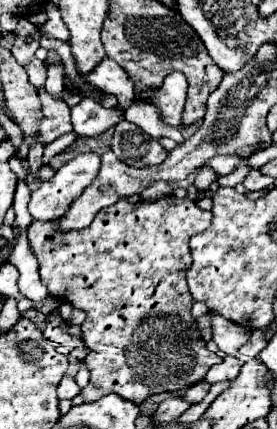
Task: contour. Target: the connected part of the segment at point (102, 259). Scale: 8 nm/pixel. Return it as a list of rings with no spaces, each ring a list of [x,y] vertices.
[[[176,196],[138,204],[122,198],[118,204],[100,210],[88,228],[68,234],[56,232],[56,222],[34,220],[30,224],[28,242],[38,258],[40,278],[48,292],[86,312],[82,324],[82,340],[88,346],[84,364],[90,372],[90,384],[82,390],[86,402],[116,392],[124,400],[142,404],[152,394],[176,392],[204,380],[210,366],[222,362],[222,358],[206,348],[198,324],[190,316],[192,296],[186,288],[186,270],[192,264],[188,240],[192,234],[204,232],[210,224],[212,212],[204,212],[192,200],[180,200]]]

